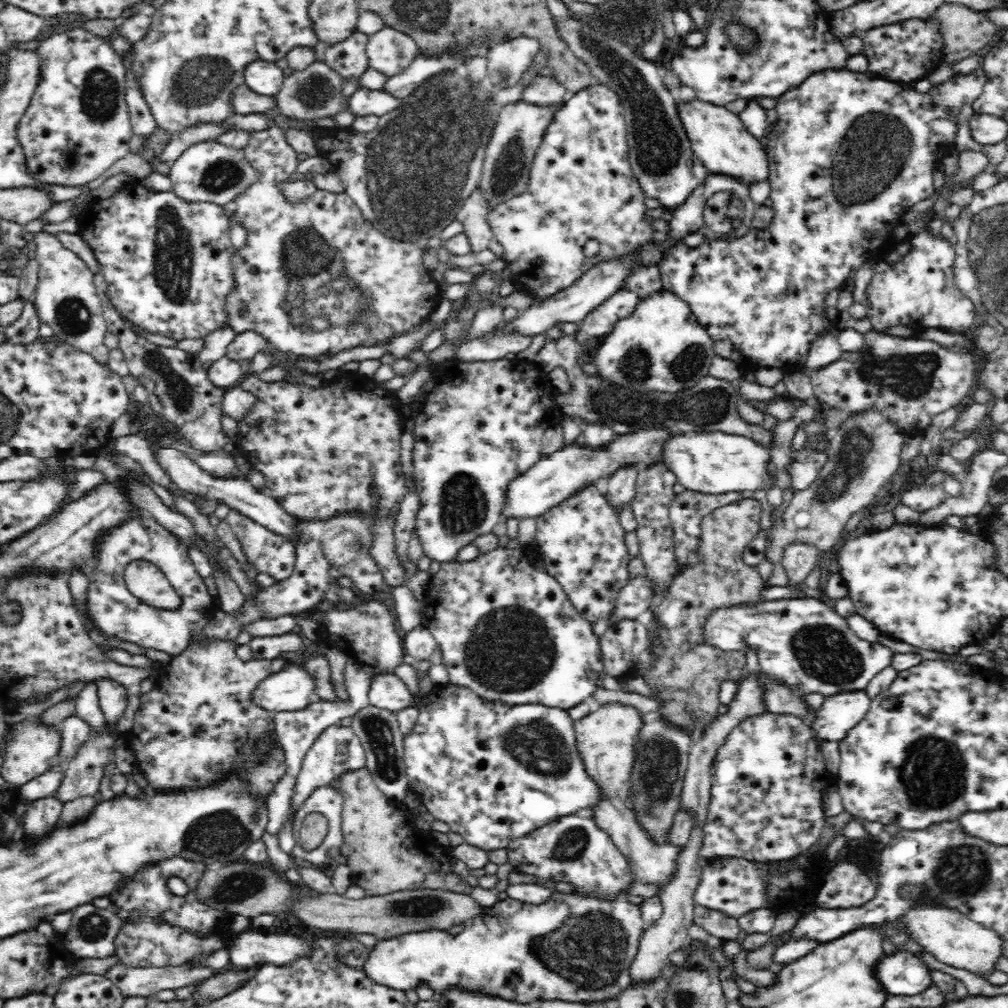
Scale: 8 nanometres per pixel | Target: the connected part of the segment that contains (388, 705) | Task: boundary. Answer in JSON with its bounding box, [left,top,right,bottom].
[368,673,413,712]

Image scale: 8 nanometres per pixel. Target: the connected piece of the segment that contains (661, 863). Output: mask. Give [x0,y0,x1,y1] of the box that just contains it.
[575,702,682,889]

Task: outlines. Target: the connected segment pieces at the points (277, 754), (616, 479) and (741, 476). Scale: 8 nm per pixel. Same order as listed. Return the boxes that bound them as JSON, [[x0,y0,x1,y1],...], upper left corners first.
[[121,637,287,805],[606,464,642,513],[661,431,772,494]]

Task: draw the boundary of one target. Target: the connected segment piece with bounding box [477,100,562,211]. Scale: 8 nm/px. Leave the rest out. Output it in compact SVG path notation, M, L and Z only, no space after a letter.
M522 100L504 105L499 113L499 120L487 142L486 160L482 171L482 180L479 182L478 192L489 204L490 211L498 205L510 201L515 196L528 192L530 180L530 163L535 157L537 147L540 146L545 128L553 119L553 112L562 106L536 106Z

